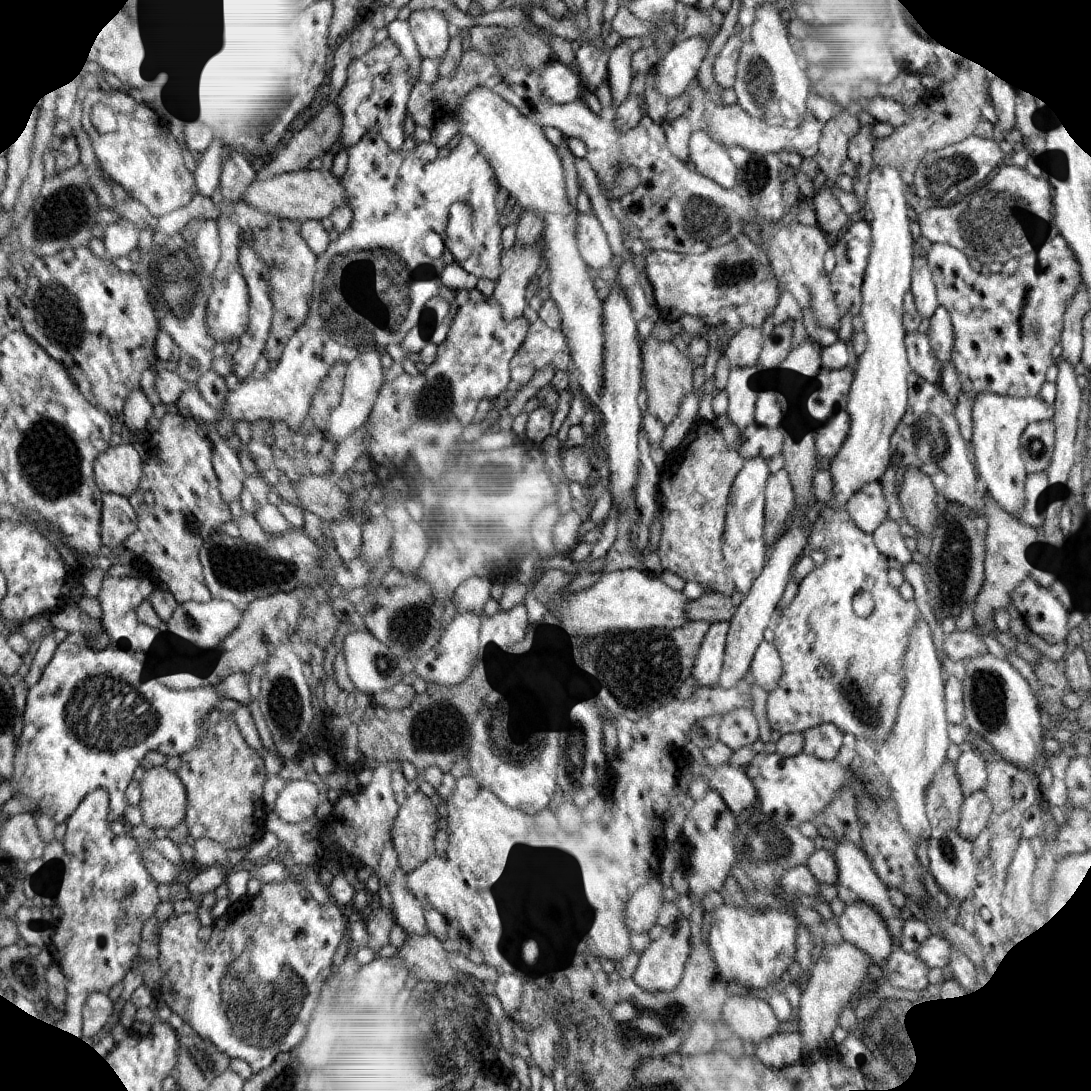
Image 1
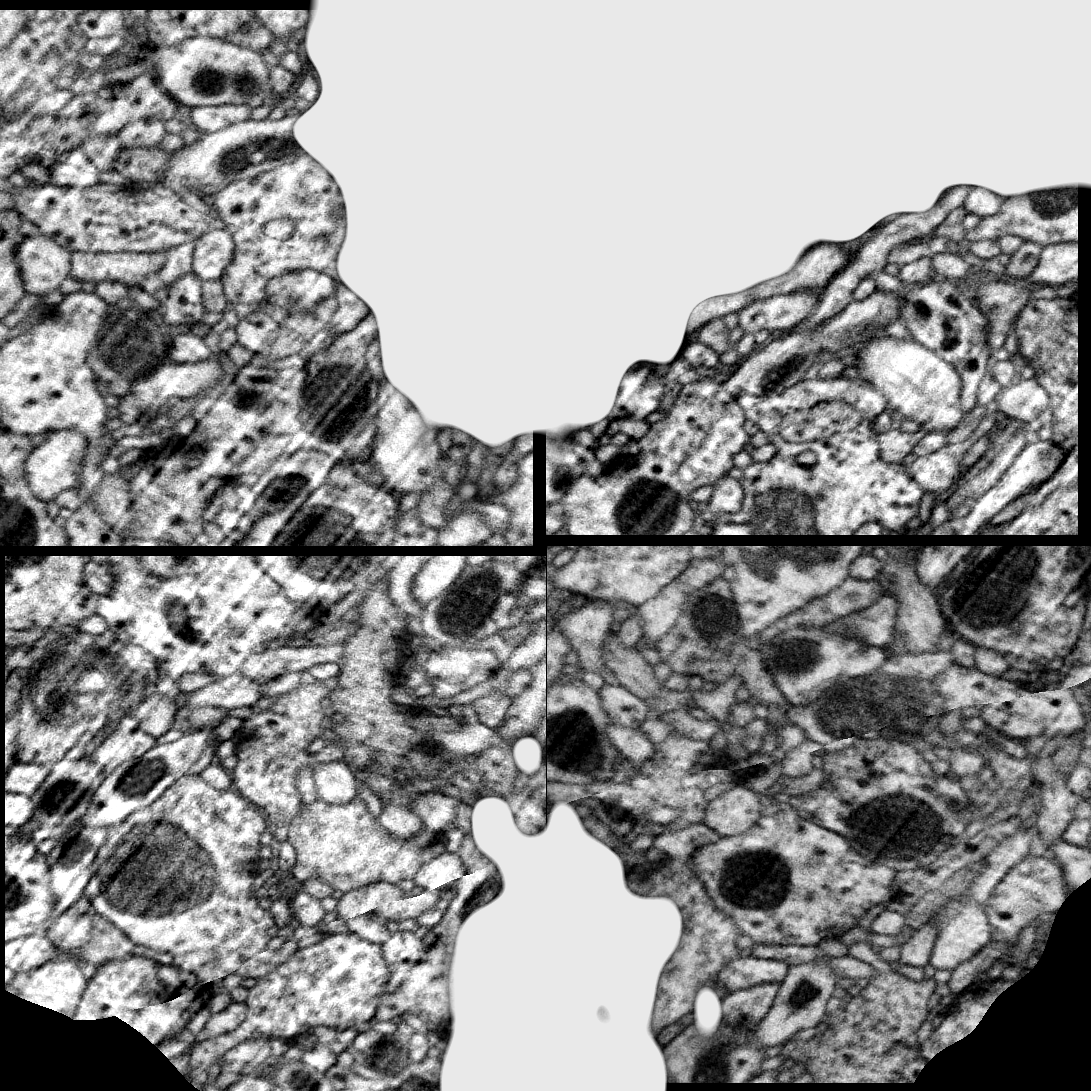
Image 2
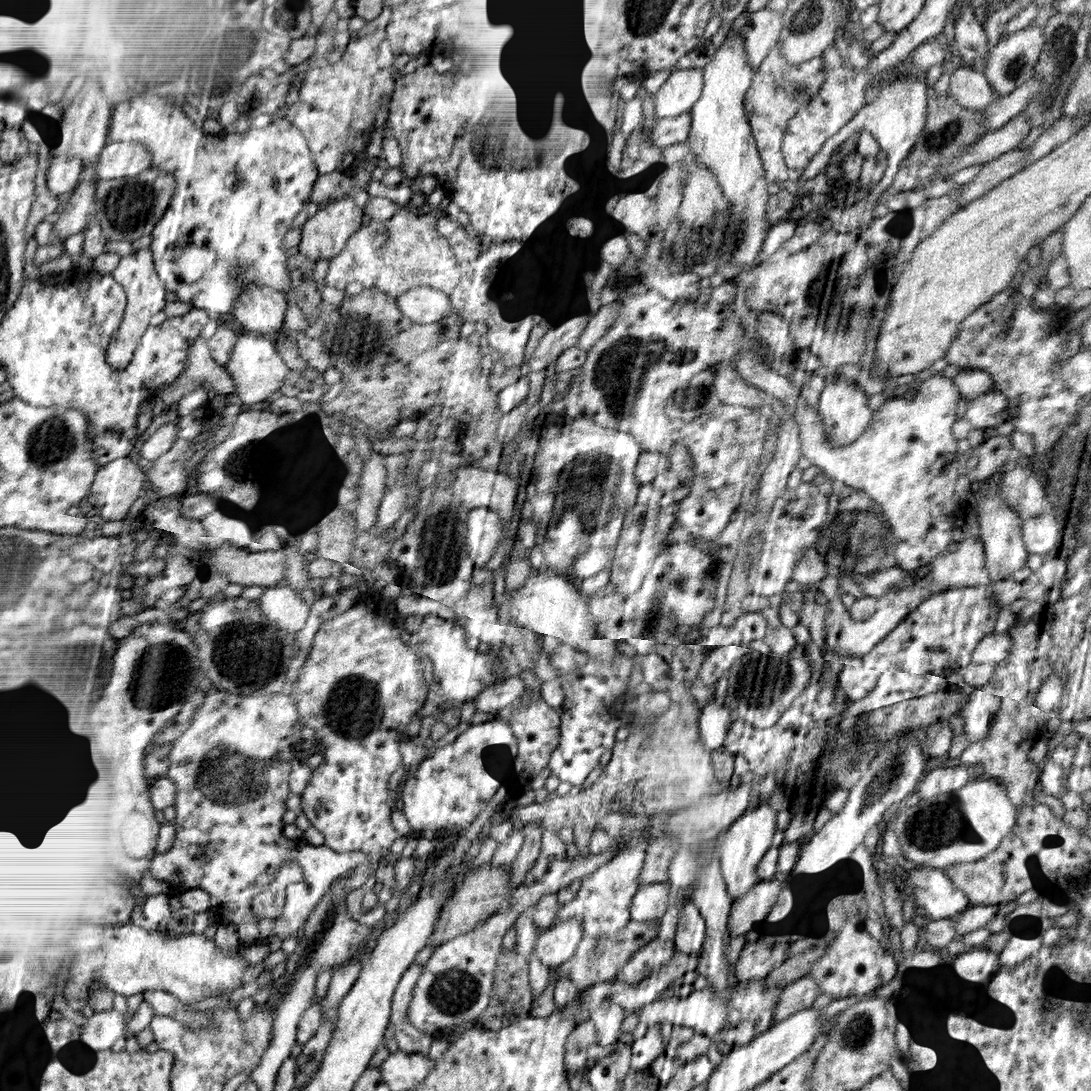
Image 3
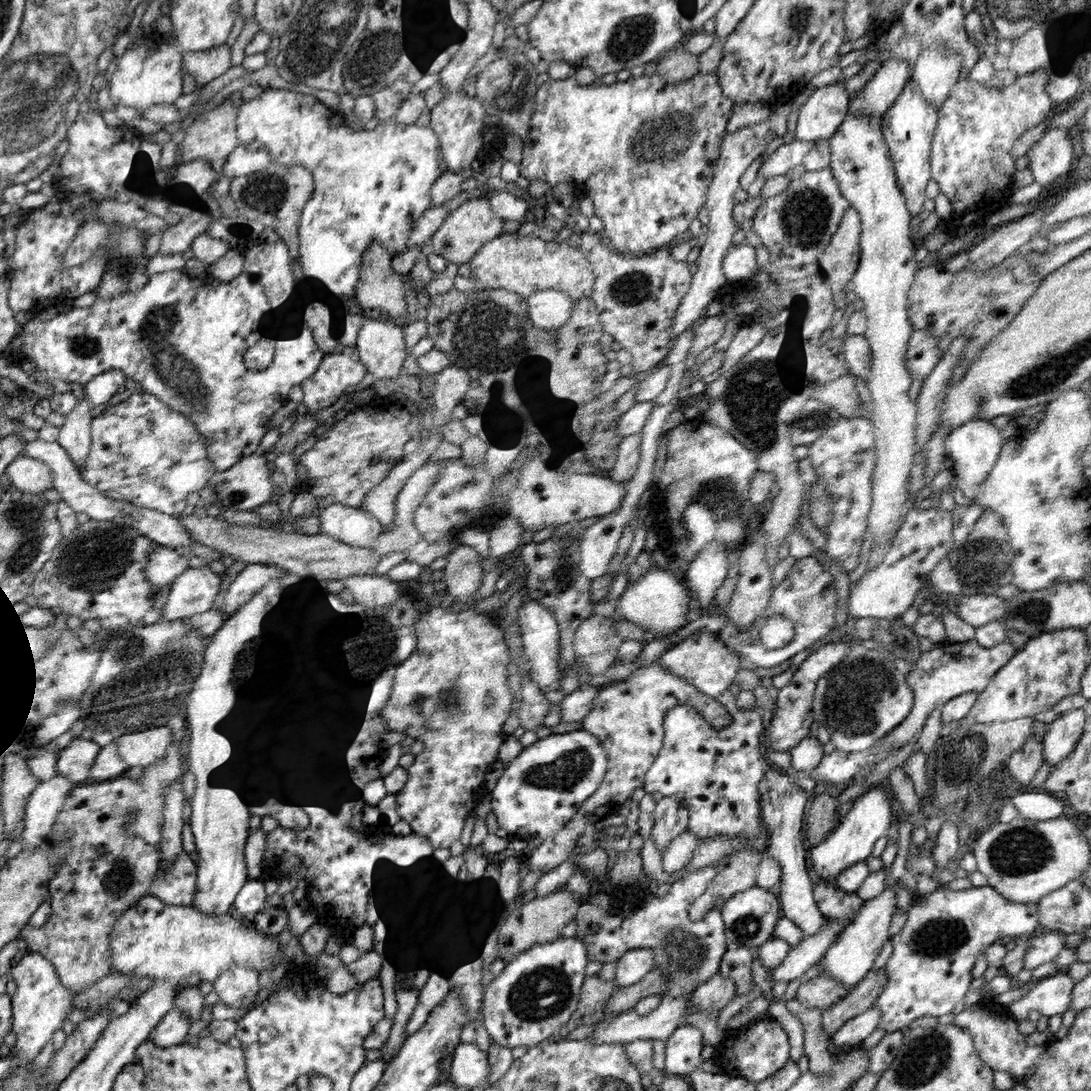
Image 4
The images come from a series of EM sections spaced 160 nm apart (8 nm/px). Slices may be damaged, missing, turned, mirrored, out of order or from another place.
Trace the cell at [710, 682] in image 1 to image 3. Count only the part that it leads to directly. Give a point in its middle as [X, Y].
[715, 720]

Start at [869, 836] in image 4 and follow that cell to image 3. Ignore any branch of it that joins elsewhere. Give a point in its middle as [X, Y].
[741, 847]

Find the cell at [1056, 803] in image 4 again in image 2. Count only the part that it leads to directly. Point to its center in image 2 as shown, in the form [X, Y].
[210, 118]

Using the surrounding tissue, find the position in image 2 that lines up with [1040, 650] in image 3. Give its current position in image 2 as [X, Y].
[48, 145]

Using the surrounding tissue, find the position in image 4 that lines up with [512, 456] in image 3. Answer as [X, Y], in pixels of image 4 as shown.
[641, 465]

